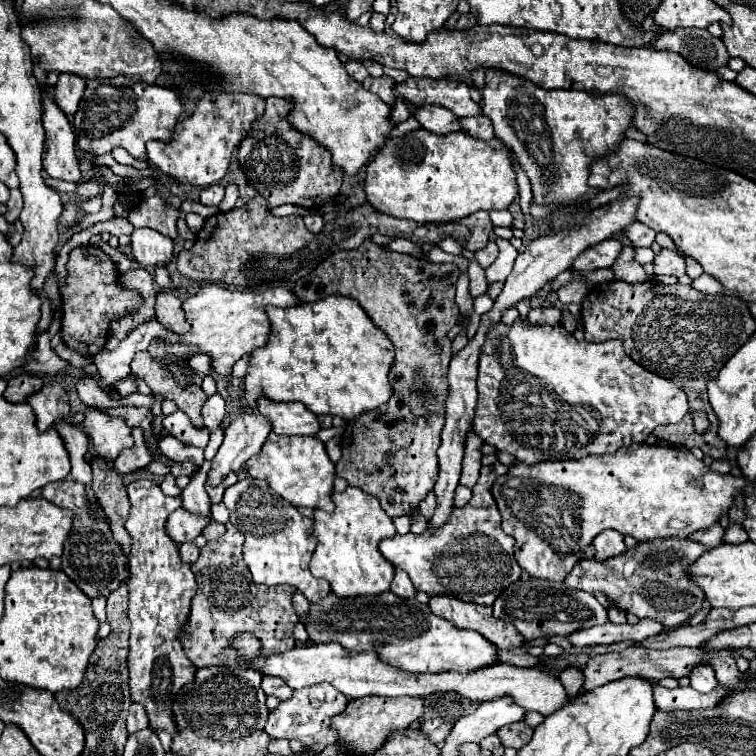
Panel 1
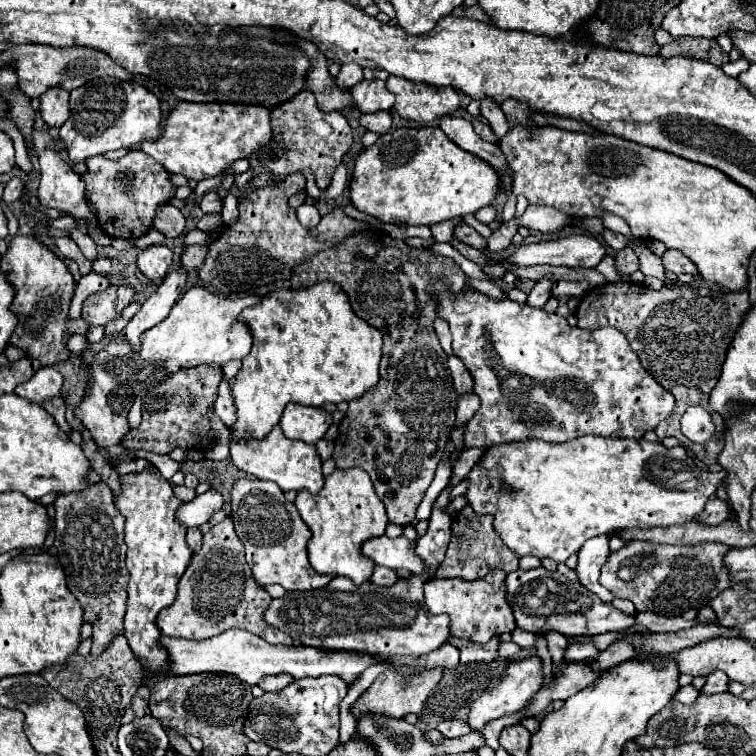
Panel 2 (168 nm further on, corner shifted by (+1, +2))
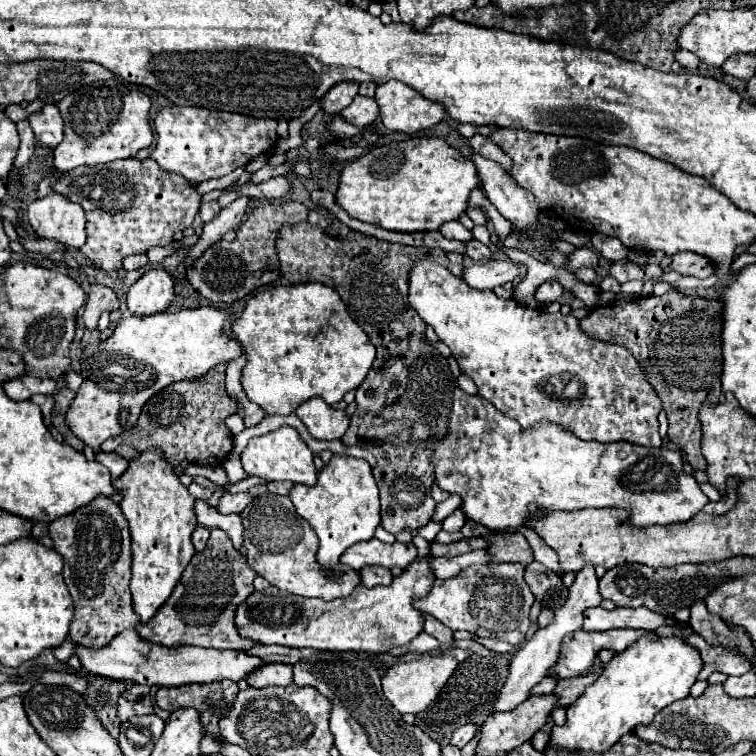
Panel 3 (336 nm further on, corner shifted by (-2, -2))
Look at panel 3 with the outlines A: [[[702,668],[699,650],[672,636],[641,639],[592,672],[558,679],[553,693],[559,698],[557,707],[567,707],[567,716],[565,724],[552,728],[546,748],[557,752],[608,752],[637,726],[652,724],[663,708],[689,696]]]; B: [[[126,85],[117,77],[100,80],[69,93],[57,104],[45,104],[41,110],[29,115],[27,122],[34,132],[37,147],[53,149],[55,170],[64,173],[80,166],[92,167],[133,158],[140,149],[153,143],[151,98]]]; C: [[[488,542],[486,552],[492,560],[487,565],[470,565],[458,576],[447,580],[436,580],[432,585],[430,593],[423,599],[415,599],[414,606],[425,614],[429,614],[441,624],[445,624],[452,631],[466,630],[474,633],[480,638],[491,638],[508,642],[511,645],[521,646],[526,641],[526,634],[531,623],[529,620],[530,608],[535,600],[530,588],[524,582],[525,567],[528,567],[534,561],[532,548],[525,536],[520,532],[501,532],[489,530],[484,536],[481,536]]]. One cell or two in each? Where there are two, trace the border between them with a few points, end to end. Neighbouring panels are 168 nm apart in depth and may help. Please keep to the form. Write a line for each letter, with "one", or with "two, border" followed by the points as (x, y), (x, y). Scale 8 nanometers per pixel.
A: two, border (603, 666), (599, 676), (566, 706)
B: two, border (57, 104), (56, 106), (63, 124), (62, 138), (52, 148)
C: two, border (487, 565), (510, 562), (519, 563), (524, 567)

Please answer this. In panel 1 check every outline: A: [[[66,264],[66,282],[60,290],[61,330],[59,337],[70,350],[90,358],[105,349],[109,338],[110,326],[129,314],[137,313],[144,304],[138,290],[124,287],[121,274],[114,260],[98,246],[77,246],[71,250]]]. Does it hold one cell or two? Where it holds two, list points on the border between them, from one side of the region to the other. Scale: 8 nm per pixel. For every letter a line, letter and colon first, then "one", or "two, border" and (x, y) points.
A: one

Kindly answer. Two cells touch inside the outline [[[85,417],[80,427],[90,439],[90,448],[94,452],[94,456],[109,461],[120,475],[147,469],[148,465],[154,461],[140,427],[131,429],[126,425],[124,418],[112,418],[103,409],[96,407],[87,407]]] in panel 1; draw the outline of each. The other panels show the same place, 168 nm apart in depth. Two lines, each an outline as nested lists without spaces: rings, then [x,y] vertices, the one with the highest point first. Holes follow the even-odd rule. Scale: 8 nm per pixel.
[[[87,407],[81,426],[90,439],[94,456],[113,463],[120,453],[134,446],[132,429],[124,418],[112,418],[103,409]]]
[[[138,428],[132,429],[134,446],[120,453],[116,460],[113,460],[113,467],[120,475],[133,473],[139,469],[147,469],[148,465],[154,461],[150,455],[147,443],[143,436],[143,430]]]

